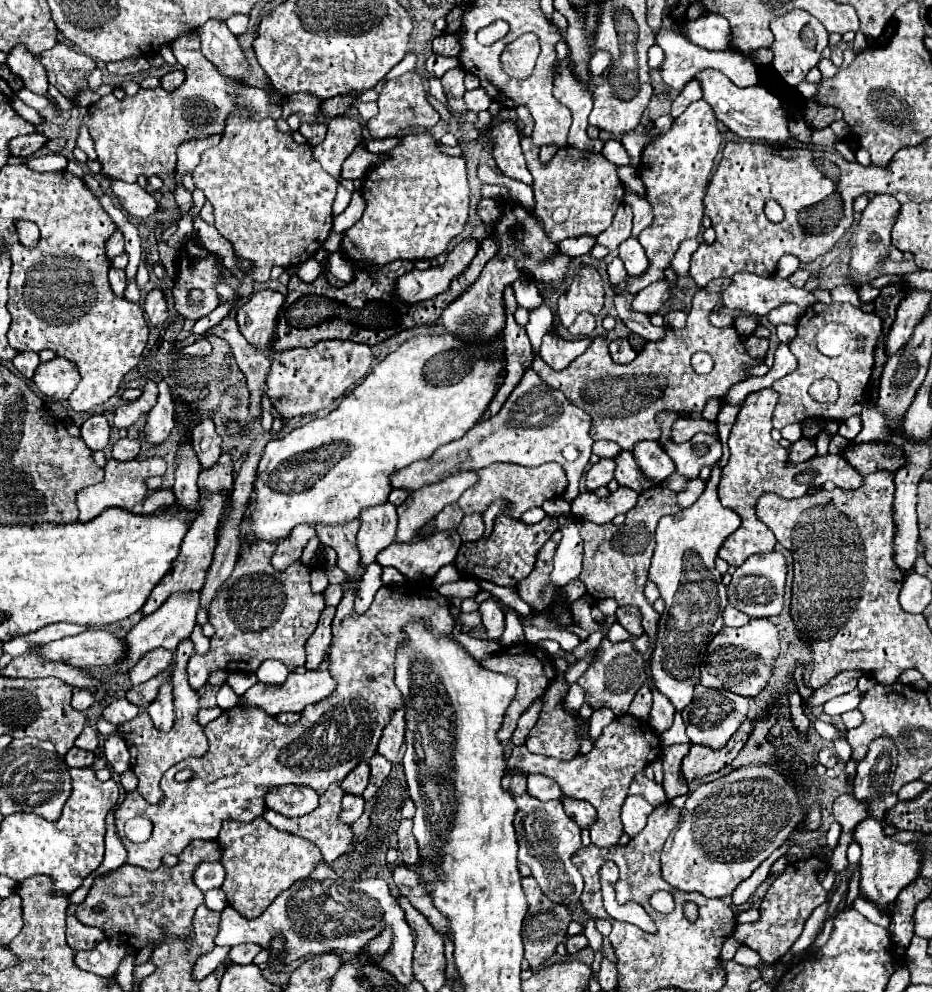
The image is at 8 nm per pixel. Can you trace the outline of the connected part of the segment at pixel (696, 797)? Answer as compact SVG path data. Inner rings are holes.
M770 764L746 766L688 794L678 826L662 848L662 878L682 892L724 898L746 880L802 820L800 794Z

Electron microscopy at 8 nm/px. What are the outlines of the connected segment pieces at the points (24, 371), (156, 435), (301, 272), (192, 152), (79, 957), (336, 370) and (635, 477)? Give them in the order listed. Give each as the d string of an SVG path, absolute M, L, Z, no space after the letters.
M20 352L20 354L12 360L12 364L16 366L16 370L18 370L24 378L30 380L30 378L34 376L38 364L40 364L40 358L38 358L36 352Z
M158 380L158 402L146 416L144 426L144 442L162 444L174 428L174 400L168 384Z
M310 258L310 260L306 260L306 262L302 262L302 264L298 266L298 276L300 276L304 282L314 282L314 280L320 276L320 272L322 272L322 266L320 266L314 258Z
M206 136L206 138L194 138L186 140L178 148L178 166L176 166L176 186L182 186L182 176L194 172L194 168L200 162L200 154L220 142L220 136Z
M102 940L94 950L82 950L76 952L74 962L92 974L98 976L114 976L118 962L126 954L126 946L122 944L112 944L110 940Z
M326 340L316 342L310 348L284 350L272 358L270 374L266 376L268 396L278 410L282 424L288 426L290 418L302 414L314 414L326 406L336 404L350 388L358 386L372 364L372 352L368 344Z
M622 450L622 452L618 454L618 458L614 458L614 464L616 464L614 478L618 480L620 486L630 486L630 488L634 488L636 492L642 492L642 490L648 486L648 480L646 480L646 478L642 476L642 472L638 470L632 452Z

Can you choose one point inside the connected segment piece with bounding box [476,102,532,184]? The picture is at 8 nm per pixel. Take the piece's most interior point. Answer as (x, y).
(501, 138)

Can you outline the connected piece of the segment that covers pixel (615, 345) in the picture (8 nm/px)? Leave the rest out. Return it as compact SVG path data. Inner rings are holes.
M620 338L620 340L610 342L610 356L618 364L628 364L628 362L632 362L636 358L636 352L632 350L632 346L628 344L626 338Z

